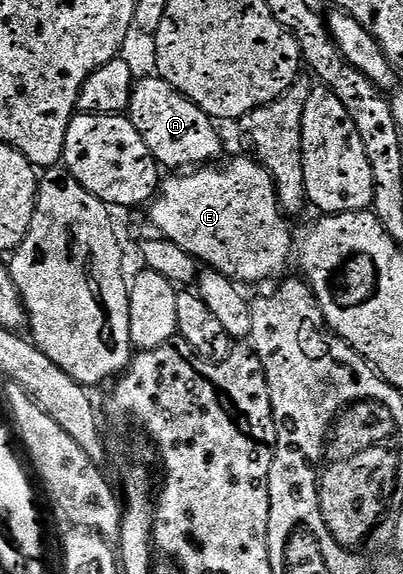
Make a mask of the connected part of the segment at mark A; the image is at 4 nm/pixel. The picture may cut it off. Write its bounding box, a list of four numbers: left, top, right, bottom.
[126,75,224,170]

